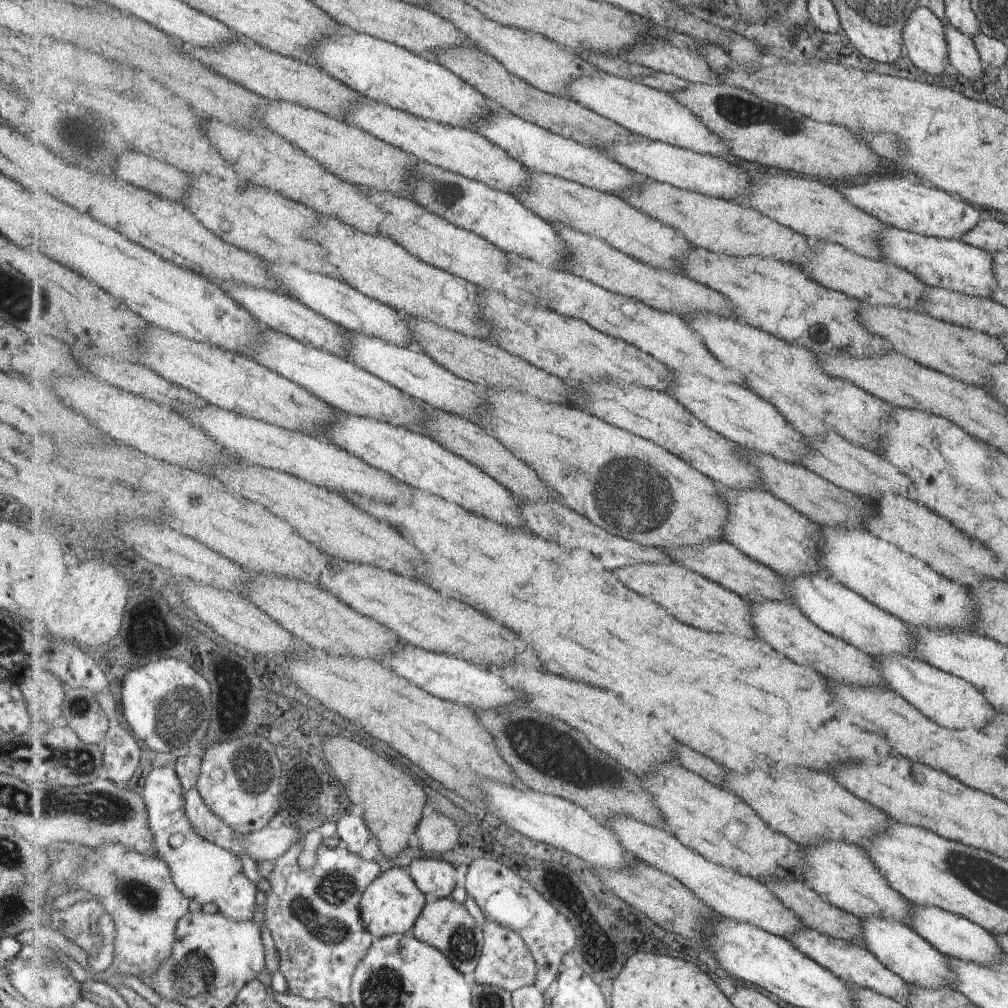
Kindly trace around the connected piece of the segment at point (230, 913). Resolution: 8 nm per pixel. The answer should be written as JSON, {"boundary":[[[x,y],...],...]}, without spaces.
{"boundary":[[[154,768],[145,774],[142,797],[147,808],[149,832],[157,850],[156,857],[163,860],[175,887],[187,898],[201,904],[213,902],[229,920],[249,922],[255,914],[257,885],[243,872],[241,858],[229,848],[223,848],[201,837],[193,828],[186,812],[185,790],[179,775],[170,768]]]}

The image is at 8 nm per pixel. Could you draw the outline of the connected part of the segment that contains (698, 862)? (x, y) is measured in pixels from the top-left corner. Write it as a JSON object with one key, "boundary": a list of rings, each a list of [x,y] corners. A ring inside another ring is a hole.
{"boundary":[[[627,814],[611,818],[605,824],[617,834],[621,844],[629,852],[633,852],[637,858],[641,858],[643,863],[658,868],[674,876],[679,882],[683,882],[691,892],[695,892],[695,896],[701,898],[708,907],[711,906],[720,917],[737,920],[737,922],[749,922],[757,928],[762,928],[786,939],[791,938],[793,934],[799,934],[799,930],[807,930],[805,922],[793,910],[789,910],[781,902],[779,896],[775,896],[775,892],[771,892],[771,888],[766,883],[745,876],[728,866],[721,866],[710,861],[707,857],[684,845],[672,832],[639,822]]]}

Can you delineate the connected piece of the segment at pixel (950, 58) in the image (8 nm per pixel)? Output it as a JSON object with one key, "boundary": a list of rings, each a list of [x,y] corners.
{"boundary":[[[943,21],[943,32],[946,33],[947,62],[962,77],[967,78],[966,81],[978,84],[984,68],[975,46],[973,46],[972,37],[955,30],[955,27],[947,24],[946,21]]]}

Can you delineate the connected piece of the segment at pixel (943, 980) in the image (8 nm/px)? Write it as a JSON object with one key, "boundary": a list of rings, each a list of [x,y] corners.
{"boundary":[[[871,916],[864,922],[863,936],[867,950],[907,984],[919,988],[955,988],[955,974],[949,968],[949,957],[923,940],[911,927],[895,920]]]}

